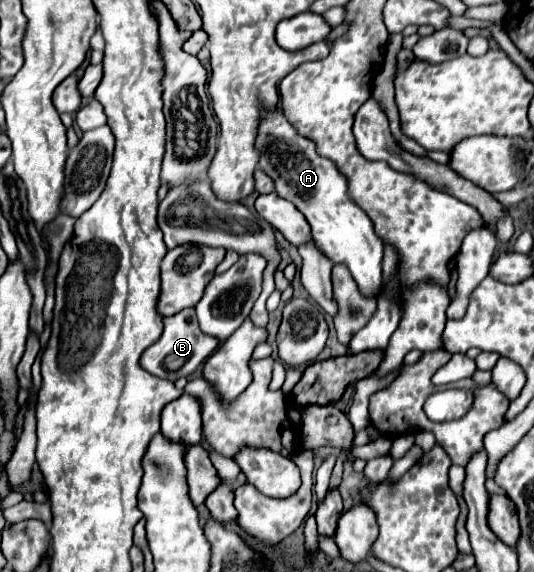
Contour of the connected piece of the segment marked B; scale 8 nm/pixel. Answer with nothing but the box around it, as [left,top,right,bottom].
[141,308,219,382]

